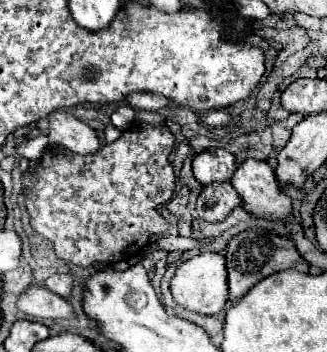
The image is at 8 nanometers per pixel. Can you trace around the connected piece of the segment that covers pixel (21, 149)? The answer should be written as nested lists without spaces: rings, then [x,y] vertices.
[[[42,135],[42,137],[30,139],[30,141],[22,143],[22,145],[18,145],[16,147],[16,153],[22,155],[22,157],[26,157],[26,159],[40,159],[46,147],[48,147],[48,137]]]

